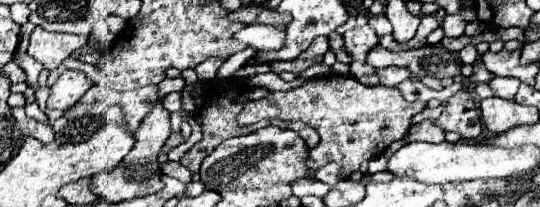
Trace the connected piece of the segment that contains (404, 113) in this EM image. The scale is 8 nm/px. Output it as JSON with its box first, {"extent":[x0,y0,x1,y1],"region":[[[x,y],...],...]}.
{"extent":[239,75,427,179],"region":[[[323,75],[305,81],[301,87],[291,91],[269,93],[261,101],[247,101],[239,113],[239,125],[261,119],[293,119],[311,125],[321,141],[313,149],[313,163],[307,163],[311,171],[335,161],[339,165],[339,179],[349,179],[359,171],[363,161],[379,157],[393,141],[399,141],[411,127],[411,119],[421,113],[427,103],[409,103],[403,99],[399,89],[385,85],[367,87],[353,79],[353,75]]]}

